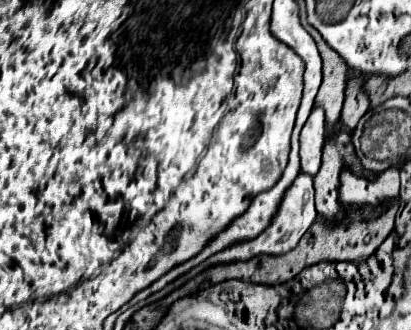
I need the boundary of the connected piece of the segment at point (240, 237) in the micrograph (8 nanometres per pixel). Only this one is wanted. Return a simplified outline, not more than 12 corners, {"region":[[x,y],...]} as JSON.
{"region":[[291,153],[281,179],[211,241],[211,255],[255,239],[275,217],[301,169]]}

